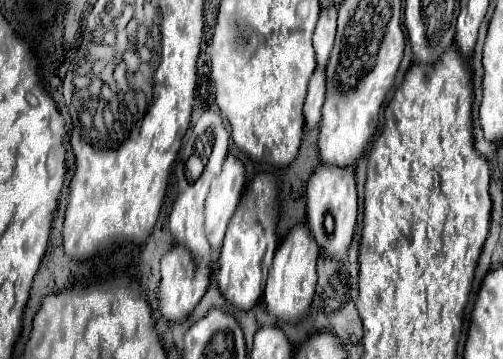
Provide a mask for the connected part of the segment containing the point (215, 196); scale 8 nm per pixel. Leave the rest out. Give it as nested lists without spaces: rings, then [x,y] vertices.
[[[234,156],[226,158],[222,172],[212,180],[212,186],[210,186],[210,192],[206,198],[204,230],[206,230],[208,242],[212,244],[214,260],[218,260],[226,226],[228,226],[230,218],[234,216],[236,206],[242,198],[244,182],[246,182],[244,166]]]

